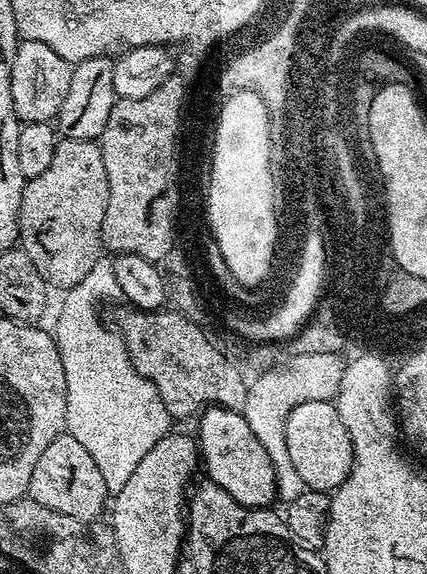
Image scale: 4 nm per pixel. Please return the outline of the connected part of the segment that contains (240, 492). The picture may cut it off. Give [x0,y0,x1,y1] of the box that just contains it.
[199,406,277,507]

